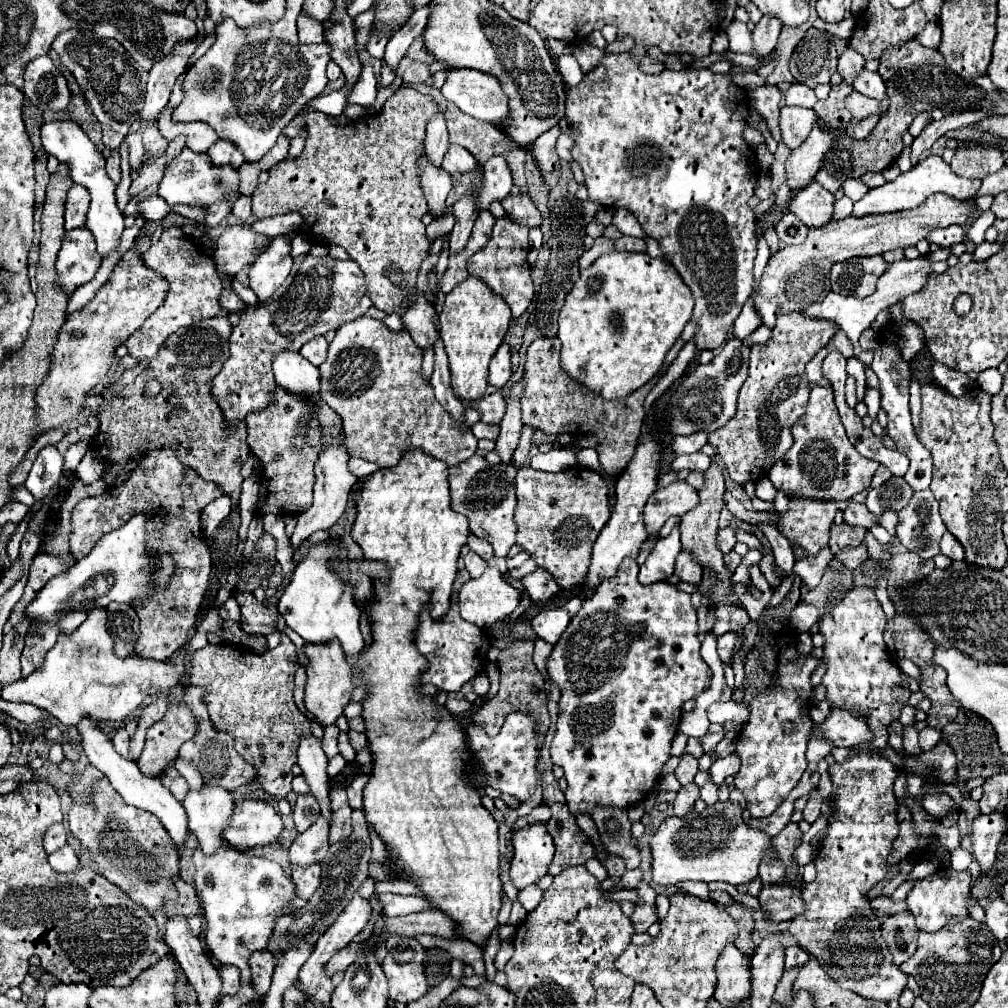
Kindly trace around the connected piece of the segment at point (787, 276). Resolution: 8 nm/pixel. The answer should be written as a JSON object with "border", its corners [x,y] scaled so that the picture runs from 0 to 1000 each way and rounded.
{"border":[[[926,192],[908,208],[854,214],[854,216],[844,214],[834,220],[822,220],[816,226],[805,226],[797,242],[779,244],[763,258],[753,282],[753,290],[749,292],[749,308],[753,310],[757,321],[767,325],[771,313],[781,312],[785,308],[793,310],[807,300],[818,298],[818,294],[824,290],[822,268],[828,260],[836,260],[846,254],[868,254],[880,248],[908,244],[912,238],[920,236],[922,230],[928,226],[957,222],[965,210],[967,204],[961,198],[949,198],[945,194]]]}

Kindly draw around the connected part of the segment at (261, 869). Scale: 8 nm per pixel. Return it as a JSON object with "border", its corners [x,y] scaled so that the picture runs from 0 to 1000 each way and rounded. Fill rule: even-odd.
{"border":[[[193,841],[193,881],[195,887],[199,887],[201,893],[201,905],[203,905],[203,915],[205,915],[205,925],[203,933],[209,940],[211,950],[220,957],[231,957],[239,960],[239,976],[247,978],[249,976],[249,960],[247,960],[247,948],[255,942],[263,942],[267,937],[267,931],[273,921],[273,913],[277,909],[293,907],[295,901],[289,901],[291,891],[295,891],[295,881],[291,877],[291,871],[281,865],[281,861],[269,853],[257,851],[257,849],[247,849],[239,847],[227,841],[219,841],[219,845],[213,845],[211,849],[203,849],[199,841]]]}

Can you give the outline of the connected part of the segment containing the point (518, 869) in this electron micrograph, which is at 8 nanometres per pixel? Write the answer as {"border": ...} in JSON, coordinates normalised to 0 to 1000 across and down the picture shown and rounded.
{"border":[[[529,817],[509,827],[509,841],[511,849],[507,853],[505,871],[513,883],[519,883],[543,867],[551,839],[541,817]]]}

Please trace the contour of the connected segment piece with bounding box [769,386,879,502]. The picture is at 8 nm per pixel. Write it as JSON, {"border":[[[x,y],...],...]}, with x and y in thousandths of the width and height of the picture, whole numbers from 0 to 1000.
{"border":[[[809,383],[805,387],[801,409],[787,421],[785,431],[789,435],[787,442],[763,468],[763,476],[779,492],[801,492],[805,496],[816,498],[842,496],[864,482],[864,474],[872,460],[854,452],[842,438],[826,399],[824,385]]]}

